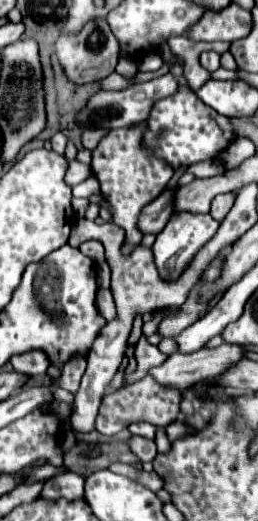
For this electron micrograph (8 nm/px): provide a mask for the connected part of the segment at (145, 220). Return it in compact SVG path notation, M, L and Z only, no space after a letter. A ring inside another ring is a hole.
M162 192L156 200L146 204L138 218L138 230L142 234L158 234L166 226L168 218L172 216L172 192Z

